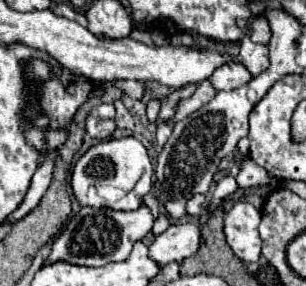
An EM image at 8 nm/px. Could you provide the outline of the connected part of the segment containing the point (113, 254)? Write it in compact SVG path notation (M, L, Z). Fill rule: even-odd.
M144 204L134 212L116 212L110 208L96 210L96 208L82 206L78 214L70 218L64 232L54 240L52 250L48 258L44 260L44 264L68 262L76 266L98 268L110 262L124 262L130 256L134 242L142 240L152 230L152 224L154 224L154 218Z

